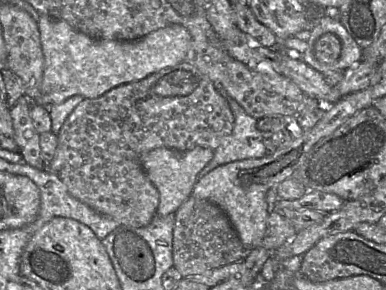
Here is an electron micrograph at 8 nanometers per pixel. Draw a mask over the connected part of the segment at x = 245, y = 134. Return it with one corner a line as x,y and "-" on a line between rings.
213,82
213,84
217,92
229,104
234,115
234,126
231,134
214,150
212,160
199,173
198,179
218,166
239,160
262,158
267,155
263,143
265,135
258,130
257,119
248,115
219,82

